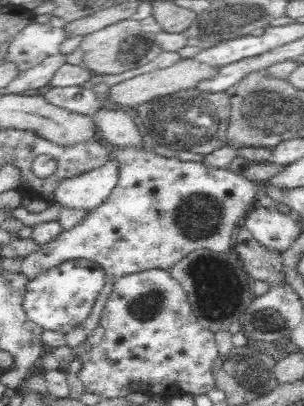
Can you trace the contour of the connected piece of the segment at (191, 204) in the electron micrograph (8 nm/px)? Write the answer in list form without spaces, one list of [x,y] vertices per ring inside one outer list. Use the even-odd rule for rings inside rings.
[[[146,145],[108,146],[106,160],[114,161],[118,169],[116,186],[112,188],[108,198],[96,209],[88,211],[82,222],[78,222],[70,230],[60,232],[54,240],[39,245],[36,252],[23,257],[21,274],[29,280],[38,277],[38,274],[52,266],[58,266],[60,262],[78,258],[97,262],[105,270],[108,284],[100,292],[100,298],[94,304],[90,318],[80,328],[65,335],[65,345],[72,352],[78,350],[78,346],[84,348],[90,334],[100,328],[100,318],[107,299],[112,293],[113,285],[120,278],[152,269],[168,271],[180,258],[184,258],[194,250],[208,249],[218,253],[232,250],[238,220],[244,218],[248,210],[258,205],[256,197],[259,192],[256,191],[252,181],[228,169],[206,166],[199,158],[188,157],[181,160],[177,157],[178,153],[179,150],[176,150],[176,154],[164,154],[164,150],[152,151]]]

